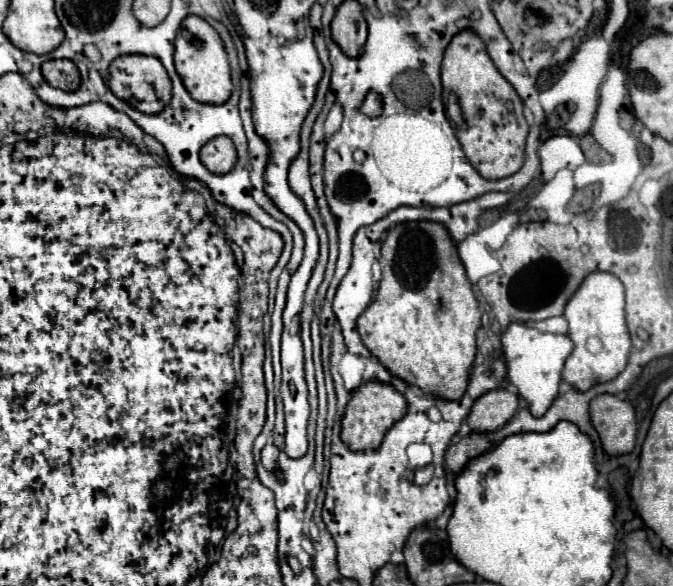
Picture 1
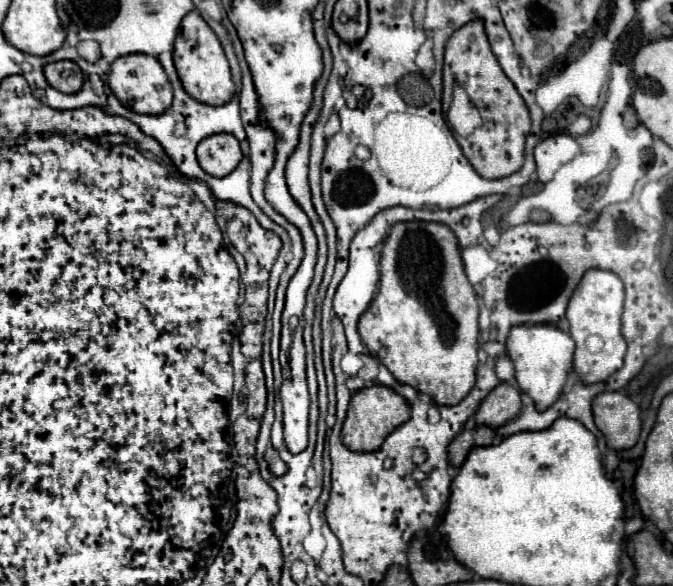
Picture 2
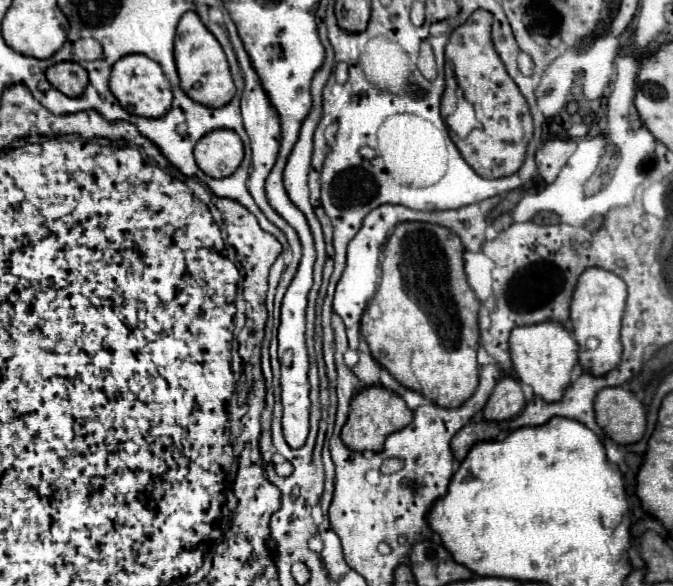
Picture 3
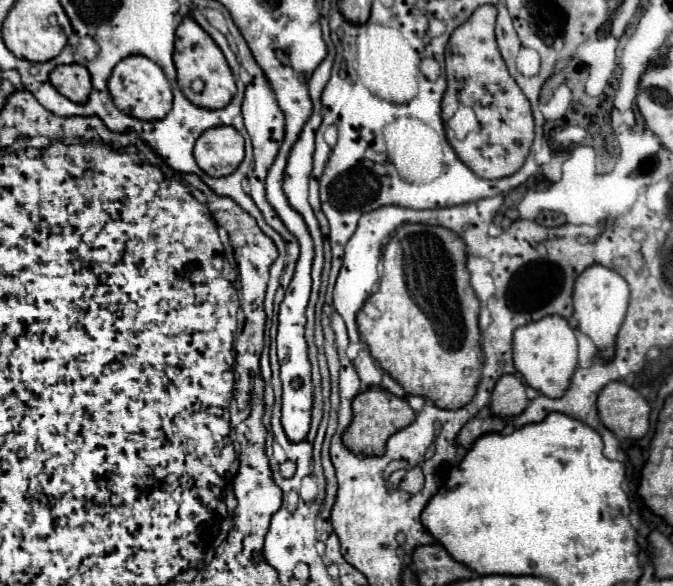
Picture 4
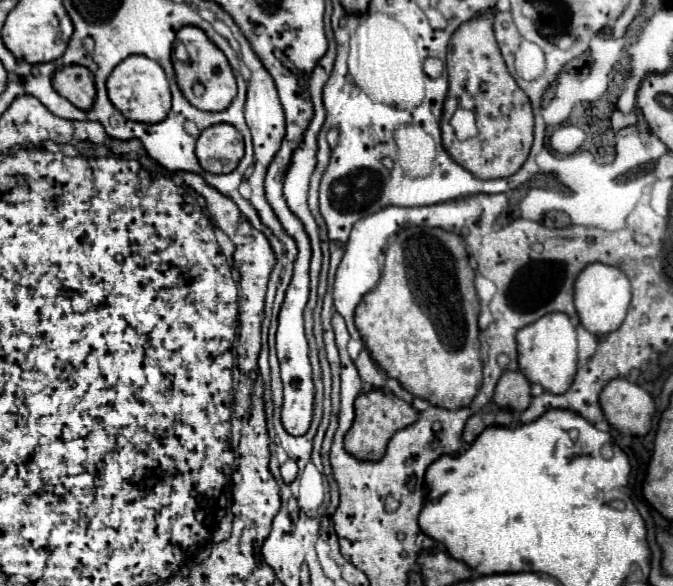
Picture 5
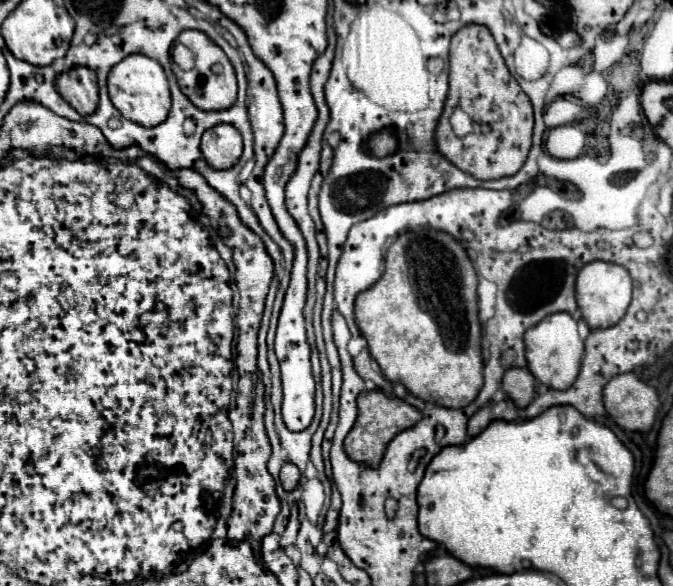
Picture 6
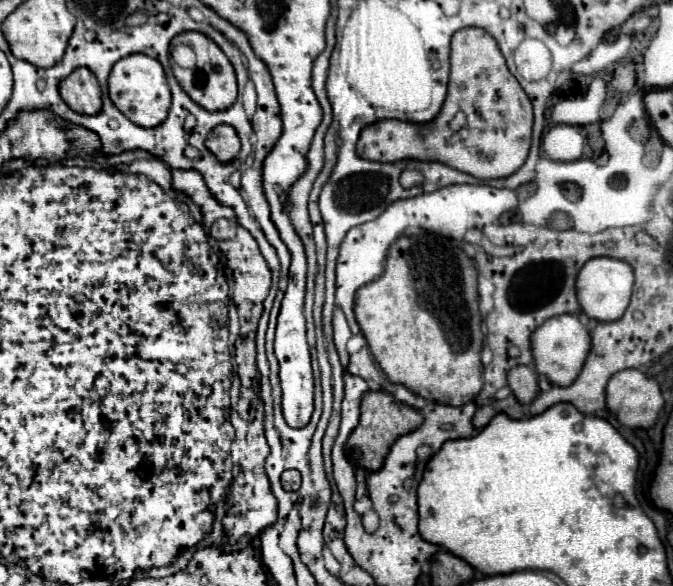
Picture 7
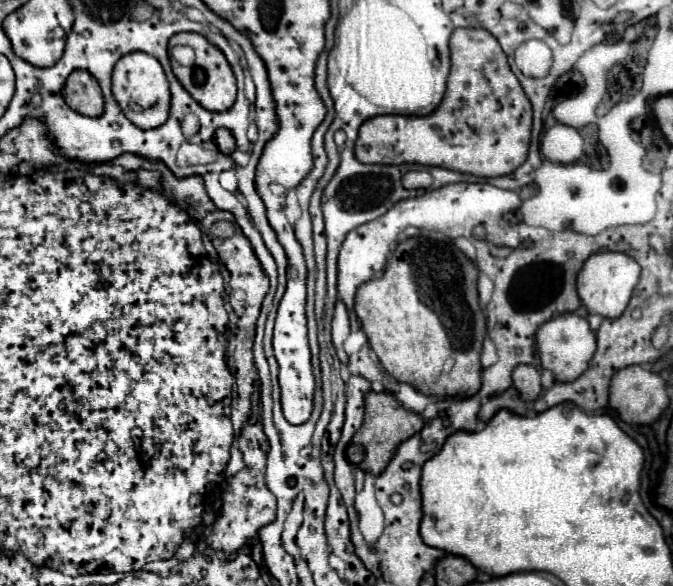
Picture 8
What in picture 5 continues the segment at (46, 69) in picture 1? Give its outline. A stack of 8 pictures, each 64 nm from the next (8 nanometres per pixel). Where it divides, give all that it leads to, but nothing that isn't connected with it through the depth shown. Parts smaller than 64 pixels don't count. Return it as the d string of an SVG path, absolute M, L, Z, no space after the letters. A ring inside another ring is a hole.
M64 66L52 78L58 94L70 100L80 110L90 110L96 98L94 74L84 66Z

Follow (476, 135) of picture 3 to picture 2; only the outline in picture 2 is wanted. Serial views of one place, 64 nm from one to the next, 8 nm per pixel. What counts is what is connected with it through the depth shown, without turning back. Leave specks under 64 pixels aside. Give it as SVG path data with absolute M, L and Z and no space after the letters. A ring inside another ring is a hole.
M480 18L470 20L462 28L458 28L446 44L444 100L446 100L446 94L452 94L454 84L464 86L466 94L472 98L472 102L480 110L484 122L490 122L490 124L483 124L476 128L474 134L470 134L468 138L456 136L468 162L484 178L504 178L504 176L518 172L524 164L524 144L530 134L530 114L516 86L510 82L510 78L500 68L488 44L484 22Z

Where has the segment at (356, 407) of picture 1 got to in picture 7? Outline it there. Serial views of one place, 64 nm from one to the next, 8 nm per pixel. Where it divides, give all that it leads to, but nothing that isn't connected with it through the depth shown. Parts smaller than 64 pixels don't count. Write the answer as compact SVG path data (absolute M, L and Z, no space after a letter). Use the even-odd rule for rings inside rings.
M366 392L362 396L362 416L360 416L360 424L356 426L356 430L350 434L348 444L352 448L360 450L360 460L356 462L358 466L362 466L368 472L380 470L384 464L384 458L390 452L390 446L396 442L396 438L414 432L416 428L420 428L424 422L422 414L402 402L398 402L392 394L388 392Z

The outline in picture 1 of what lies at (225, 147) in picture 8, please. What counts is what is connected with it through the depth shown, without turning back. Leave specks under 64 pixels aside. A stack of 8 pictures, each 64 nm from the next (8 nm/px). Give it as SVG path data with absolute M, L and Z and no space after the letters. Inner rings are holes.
M218 136L210 142L206 142L200 150L200 162L212 172L212 174L226 174L232 170L232 166L238 160L238 152L234 142L228 136Z

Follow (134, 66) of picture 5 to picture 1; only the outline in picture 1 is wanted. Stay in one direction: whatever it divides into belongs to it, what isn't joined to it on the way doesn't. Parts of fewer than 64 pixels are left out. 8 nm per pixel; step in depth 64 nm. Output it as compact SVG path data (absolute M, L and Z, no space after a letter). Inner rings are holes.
M126 54L118 56L110 64L110 78L108 78L108 88L124 100L128 106L144 112L144 114L158 114L164 110L164 106L170 102L172 96L172 84L170 78L162 66L162 62L154 56L144 56L144 54Z

